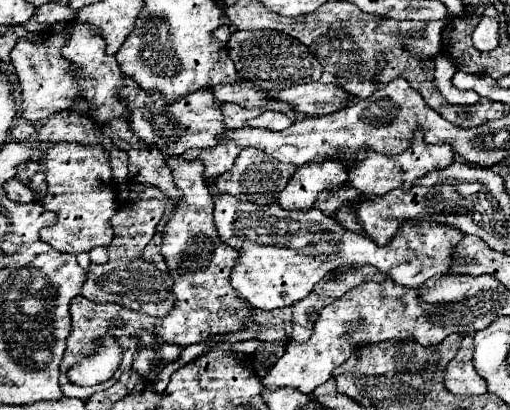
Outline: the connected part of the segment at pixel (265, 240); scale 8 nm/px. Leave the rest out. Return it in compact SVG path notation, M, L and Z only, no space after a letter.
M209 179L207 185L211 189L213 203L215 203L213 221L215 221L217 233L219 233L223 243L227 243L235 251L239 251L239 261L235 263L235 269L231 271L231 277L229 277L231 285L253 307L265 309L265 311L267 309L277 309L277 307L289 307L295 301L307 297L307 293L315 287L315 283L319 283L329 271L345 267L345 265L365 265L365 263L369 263L369 265L377 267L381 273L389 273L389 277L399 285L419 287L433 275L449 275L451 243L459 243L461 237L463 237L463 233L459 229L453 229L453 227L447 227L447 225L437 225L435 221L431 221L431 223L419 225L421 235L415 241L415 247L407 247L407 243L399 245L397 237L389 245L379 247L367 235L359 235L359 233L343 229L339 225L339 221L335 221L333 217L323 215L317 209L295 213L295 211L281 209L281 205L277 201L269 203L269 205L257 205L253 201L239 201L235 197L229 197L229 193L215 193L215 179Z

